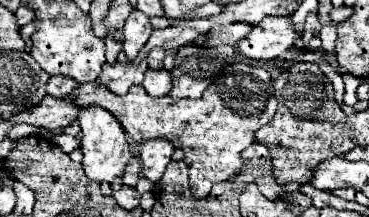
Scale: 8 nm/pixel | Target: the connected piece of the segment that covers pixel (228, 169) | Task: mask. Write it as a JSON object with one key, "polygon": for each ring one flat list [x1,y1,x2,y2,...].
{"polygon":[[244,62,228,66,198,100,182,98,175,101,170,96,154,98,142,86,132,86,126,96,118,96,106,86,98,86,94,94,80,94,72,98,72,102,80,108,90,104,106,108,136,142,166,138,176,148,182,148,184,162,190,170,190,190,198,198,208,196,214,182,230,180,240,174,244,166,240,152,256,142,254,132,272,120,278,106,270,72]]}

